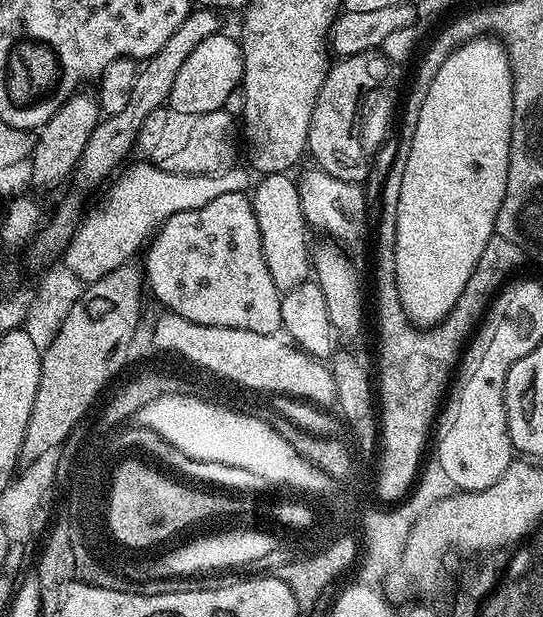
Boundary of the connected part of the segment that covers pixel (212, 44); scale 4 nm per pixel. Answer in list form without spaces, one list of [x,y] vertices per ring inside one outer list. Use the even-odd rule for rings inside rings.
[[[217,33],[206,37],[197,45],[194,53],[182,61],[178,77],[174,77],[174,89],[170,89],[168,103],[178,113],[210,113],[223,108],[226,97],[241,86],[244,77],[244,50],[231,34]]]

